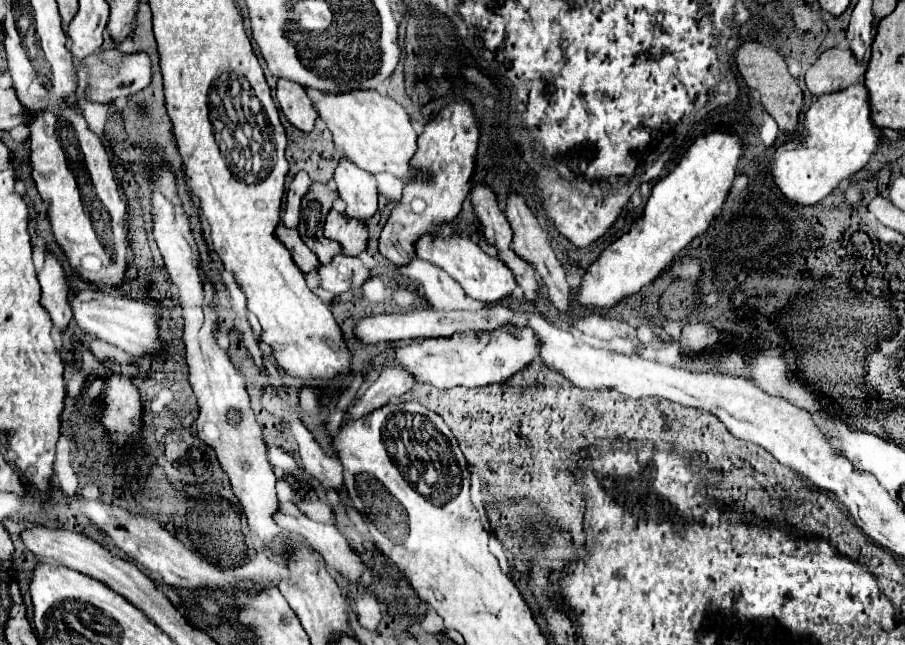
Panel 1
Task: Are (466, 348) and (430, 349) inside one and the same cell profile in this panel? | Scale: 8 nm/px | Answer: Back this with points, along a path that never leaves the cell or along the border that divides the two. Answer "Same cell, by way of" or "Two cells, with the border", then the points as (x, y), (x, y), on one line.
Same cell, by way of (448, 346)

